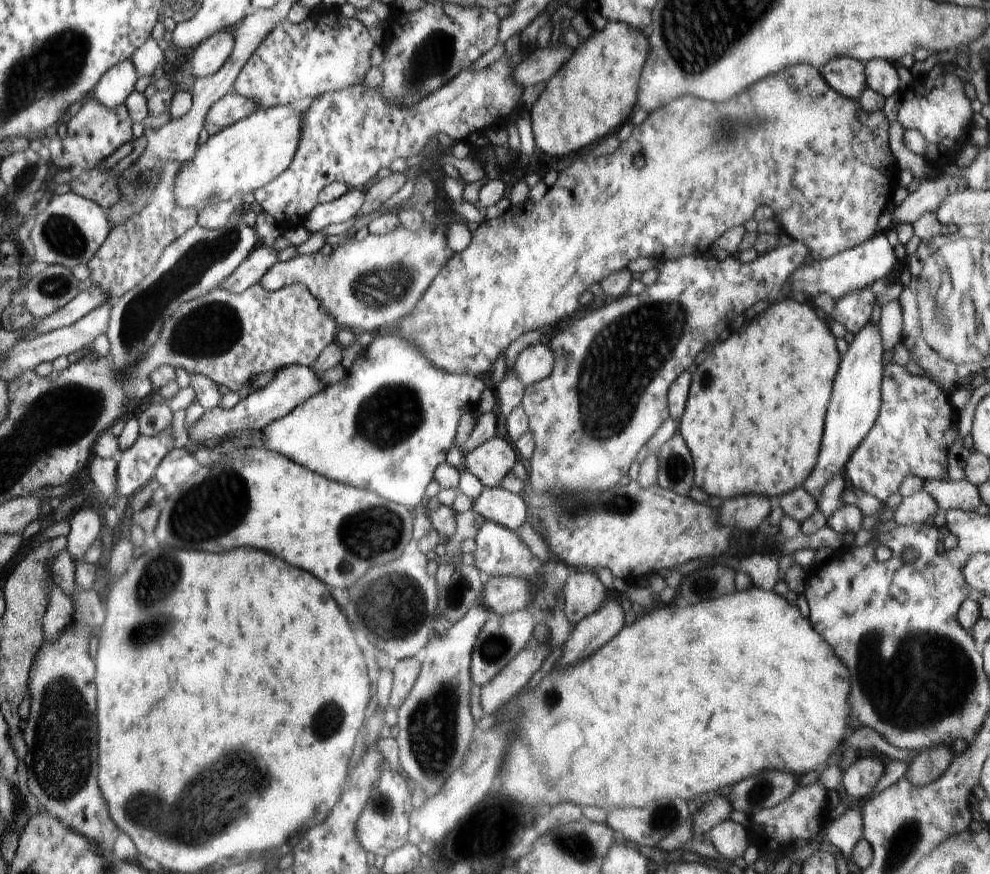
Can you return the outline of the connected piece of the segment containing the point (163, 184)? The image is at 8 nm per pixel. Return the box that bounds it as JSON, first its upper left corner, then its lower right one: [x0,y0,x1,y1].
[86,162,197,301]

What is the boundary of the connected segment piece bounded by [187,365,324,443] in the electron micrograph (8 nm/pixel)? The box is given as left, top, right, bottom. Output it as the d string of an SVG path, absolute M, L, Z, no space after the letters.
M304 365L284 367L277 370L277 375L270 384L267 384L262 390L247 393L236 406L229 409L216 407L212 410L205 410L203 415L188 428L189 439L192 442L200 443L230 435L231 432L234 434L243 431L263 431L274 421L288 416L298 405L302 405L322 388L324 388L322 382L317 378L313 367Z

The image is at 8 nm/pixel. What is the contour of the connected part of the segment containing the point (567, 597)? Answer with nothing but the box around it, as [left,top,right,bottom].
[562,571,606,626]

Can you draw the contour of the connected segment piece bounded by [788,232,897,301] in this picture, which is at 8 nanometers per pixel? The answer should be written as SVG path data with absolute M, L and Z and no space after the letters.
M879 232L870 240L863 242L861 245L843 250L826 260L816 260L812 264L804 263L797 268L790 276L789 283L792 294L804 292L810 296L817 294L829 294L835 301L842 298L849 292L869 287L873 282L883 279L890 275L896 266L897 256L894 249L888 243L886 234Z

